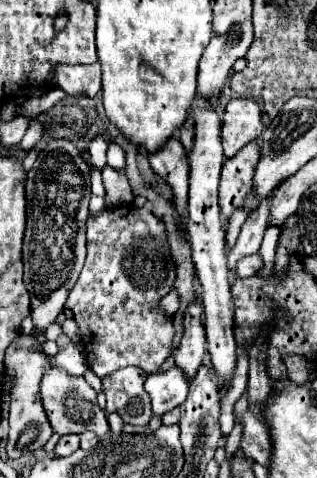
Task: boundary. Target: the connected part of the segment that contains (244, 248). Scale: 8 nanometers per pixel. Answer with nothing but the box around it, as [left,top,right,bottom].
[228,186,278,272]

